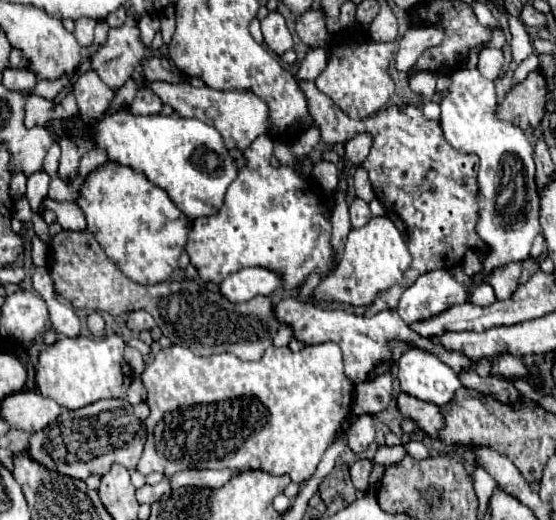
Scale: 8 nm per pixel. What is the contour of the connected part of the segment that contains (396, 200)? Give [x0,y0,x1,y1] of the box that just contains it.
[301,83,489,315]

